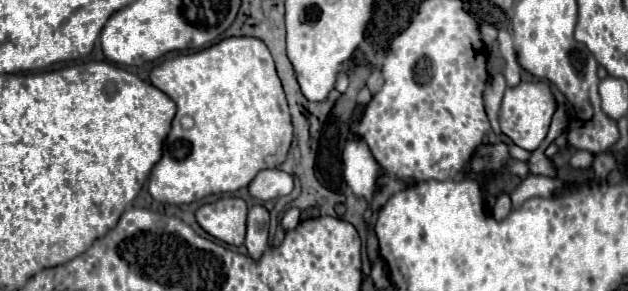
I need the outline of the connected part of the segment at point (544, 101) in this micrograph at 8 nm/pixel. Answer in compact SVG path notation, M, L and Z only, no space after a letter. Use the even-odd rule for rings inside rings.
M519 83L517 89L507 89L503 95L503 105L499 115L501 131L509 135L515 145L527 151L535 151L547 135L553 111L555 111L555 99L551 95L549 83Z

